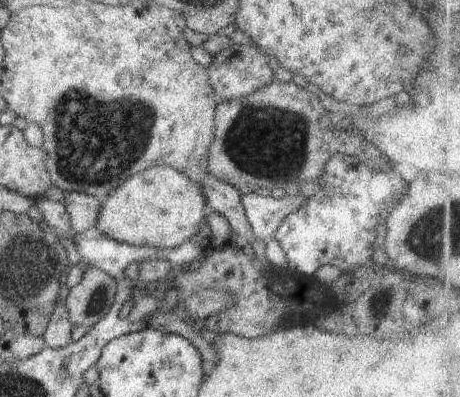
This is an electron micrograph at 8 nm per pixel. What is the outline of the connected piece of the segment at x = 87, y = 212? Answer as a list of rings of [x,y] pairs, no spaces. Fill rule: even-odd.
[[[65,192],[61,204],[70,218],[72,228],[78,234],[95,232],[101,204],[98,199],[84,193]]]

